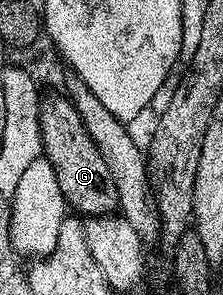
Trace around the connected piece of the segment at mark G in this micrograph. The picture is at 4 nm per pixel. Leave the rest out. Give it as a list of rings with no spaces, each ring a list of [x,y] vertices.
[[[43,95],[38,101],[38,113],[44,158],[56,170],[56,182],[60,182],[60,194],[67,205],[86,218],[117,213],[116,182],[112,182],[108,162],[104,162],[104,154],[92,142],[74,103],[65,95]]]

